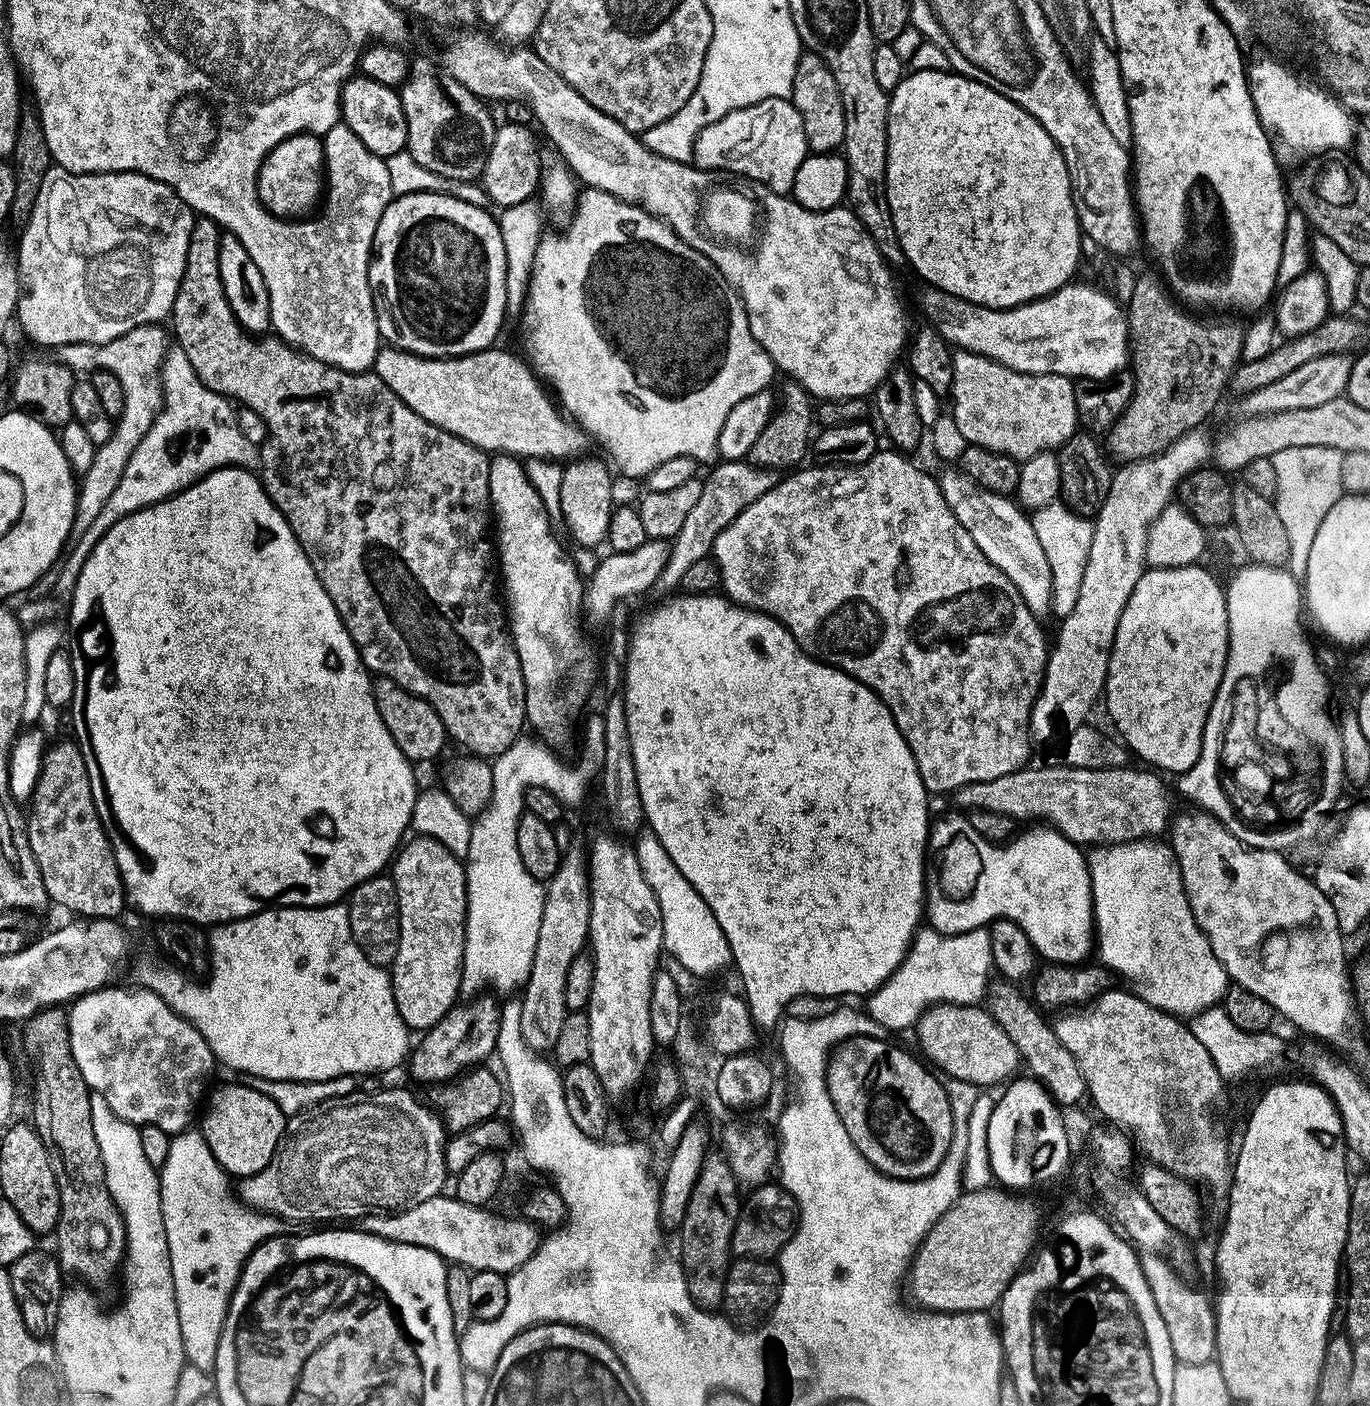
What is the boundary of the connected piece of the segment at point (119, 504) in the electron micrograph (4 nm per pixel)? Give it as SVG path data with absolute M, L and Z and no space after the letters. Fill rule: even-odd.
M179 346L169 347L164 355L160 381L164 404L150 430L146 430L146 438L142 438L142 442L138 442L138 450L130 454L130 462L126 462L126 470L122 470L118 487L110 498L106 498L92 525L82 533L82 538L71 541L66 555L59 561L58 582L52 592L43 599L29 599L28 604L18 608L21 625L33 626L59 617L71 605L72 591L78 582L78 574L82 574L82 566L86 566L86 558L90 558L94 546L98 546L114 522L146 506L170 499L219 468L239 466L249 470L259 469L260 449L255 443L247 441L239 430L237 413L231 408L233 405L201 382L198 374L194 374L194 366L190 366L190 358L186 358Z

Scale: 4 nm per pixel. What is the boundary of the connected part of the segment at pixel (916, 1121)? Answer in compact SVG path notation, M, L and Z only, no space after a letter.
M853 1036L839 1045L828 1058L828 1093L838 1118L842 1118L842 1126L846 1126L846 1134L850 1134L850 1142L858 1146L866 1162L895 1180L922 1179L938 1169L951 1144L950 1102L941 1077L927 1063L919 1064L906 1049L895 1048L886 1041L874 1036Z

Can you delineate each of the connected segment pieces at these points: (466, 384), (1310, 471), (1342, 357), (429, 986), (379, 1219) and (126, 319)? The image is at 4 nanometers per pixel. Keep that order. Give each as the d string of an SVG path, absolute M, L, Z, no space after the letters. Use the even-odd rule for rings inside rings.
M384 346L376 356L374 371L378 378L382 378L382 382L386 382L386 386L390 386L390 390L394 390L394 394L398 394L398 398L402 398L402 402L406 402L406 406L410 406L410 410L414 410L414 414L484 452L557 462L568 462L579 457L583 453L580 451L590 444L589 437L579 424L561 411L536 373L517 356L512 352L503 352L500 346L483 348L480 352L471 352L465 356L443 358L416 356L413 352Z
M1302 446L1282 450L1270 458L1276 479L1274 503L1278 518L1282 518L1282 530L1286 530L1287 563L1293 573L1303 573L1310 554L1310 542L1314 542L1314 534L1318 534L1318 526L1326 516L1326 510L1330 510L1341 495L1338 482L1340 457L1341 453L1334 448Z
M1343 352L1328 353L1325 356L1313 358L1310 362L1304 362L1286 377L1239 397L1238 404L1244 411L1241 413L1245 417L1272 416L1282 410L1310 410L1310 406L1322 406L1322 402L1330 402L1344 395L1346 378L1350 378L1352 362L1353 357Z
M417 834L412 838L399 849L390 868L400 915L398 954L390 965L390 975L402 1022L413 1033L423 1034L456 1007L461 995L468 879L461 857L446 850L442 842Z
M441 1194L412 1208L391 1214L368 1214L363 1217L363 1231L384 1240L399 1244L413 1244L430 1249L453 1265L463 1265L481 1272L494 1270L511 1274L521 1268L536 1253L538 1247L537 1225L527 1218L507 1220L495 1216L487 1207L467 1204L452 1194Z
M52 166L44 179L42 180L41 189L38 190L37 202L34 204L33 214L30 215L29 224L25 226L24 231L19 233L20 252L18 248L18 267L20 270L20 300L16 303L15 319L20 320L20 328L36 344L45 344L49 350L60 348L64 344L73 344L74 342L90 342L91 344L105 344L114 342L114 338L122 338L130 330L138 326L147 324L160 324L169 319L174 298L178 294L178 286L182 282L182 274L186 270L186 250L190 246L190 230L194 213L187 204L178 198L178 194L170 187L169 184L163 184L157 180L151 180L148 176L143 176L141 172L95 172L94 174L74 174L59 166ZM104 254L130 254L126 260L118 256L116 260L106 258L106 270L116 268L114 276L114 290L110 288L110 276L106 276L106 282L96 282L94 274L96 268L104 264ZM100 290L106 290L100 294Z

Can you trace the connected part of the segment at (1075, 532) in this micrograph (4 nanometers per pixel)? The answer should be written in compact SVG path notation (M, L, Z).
M1057 502L1035 509L1031 513L1031 521L1039 545L1050 564L1053 580L1051 611L1057 614L1069 612L1078 602L1078 589L1082 587L1082 574L1086 570L1086 558L1090 558L1090 542L1092 541L1093 521L1087 516L1073 512L1067 504Z

